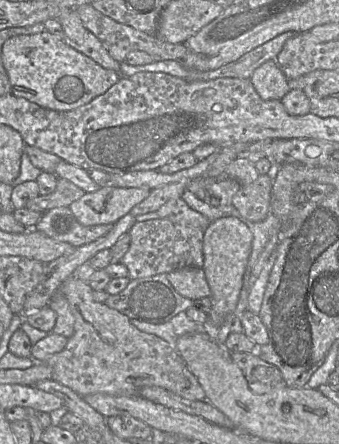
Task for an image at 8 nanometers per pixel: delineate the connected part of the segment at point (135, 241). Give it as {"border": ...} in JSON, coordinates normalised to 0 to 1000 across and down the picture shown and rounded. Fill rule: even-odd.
{"border":[[[496,491],[401,498],[378,520],[383,554],[357,586],[381,610],[381,626],[410,628],[549,601],[599,604],[599,541],[605,518],[537,507]]]}

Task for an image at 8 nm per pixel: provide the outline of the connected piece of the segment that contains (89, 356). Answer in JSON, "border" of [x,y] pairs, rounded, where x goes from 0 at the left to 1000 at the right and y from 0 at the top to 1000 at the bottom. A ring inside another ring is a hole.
{"border":[[[209,622],[192,631],[174,658],[206,685],[221,730],[218,752],[201,761],[192,784],[147,802],[133,815],[156,831],[156,856],[204,872],[242,894],[277,885],[339,892],[410,890],[407,883],[434,869],[466,869],[504,881],[504,842],[528,842],[549,824],[516,784],[478,761],[410,743],[372,709],[310,682],[280,678],[268,642],[230,624]]]}

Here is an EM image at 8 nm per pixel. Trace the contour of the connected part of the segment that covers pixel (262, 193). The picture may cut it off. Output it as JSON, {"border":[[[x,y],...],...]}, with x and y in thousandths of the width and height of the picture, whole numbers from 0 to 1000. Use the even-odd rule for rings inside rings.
{"border":[[[764,394],[746,412],[705,426],[684,457],[723,495],[770,500],[799,468],[802,421],[805,405],[791,394]]]}

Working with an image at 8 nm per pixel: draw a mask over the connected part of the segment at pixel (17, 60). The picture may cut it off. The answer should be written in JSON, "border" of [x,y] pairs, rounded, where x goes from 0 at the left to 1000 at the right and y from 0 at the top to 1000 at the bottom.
{"border":[[[136,68],[18,90],[6,106],[6,142],[41,216],[165,250],[206,250],[260,234],[360,173],[339,160],[304,153]]]}

